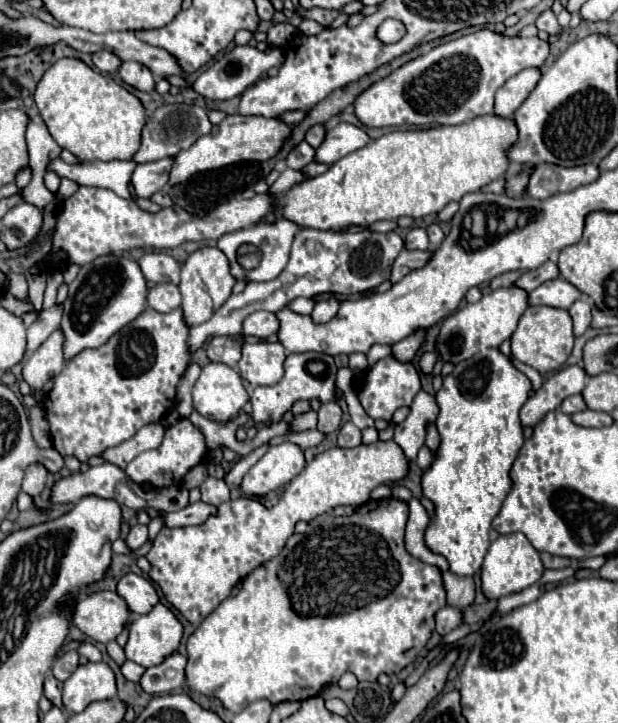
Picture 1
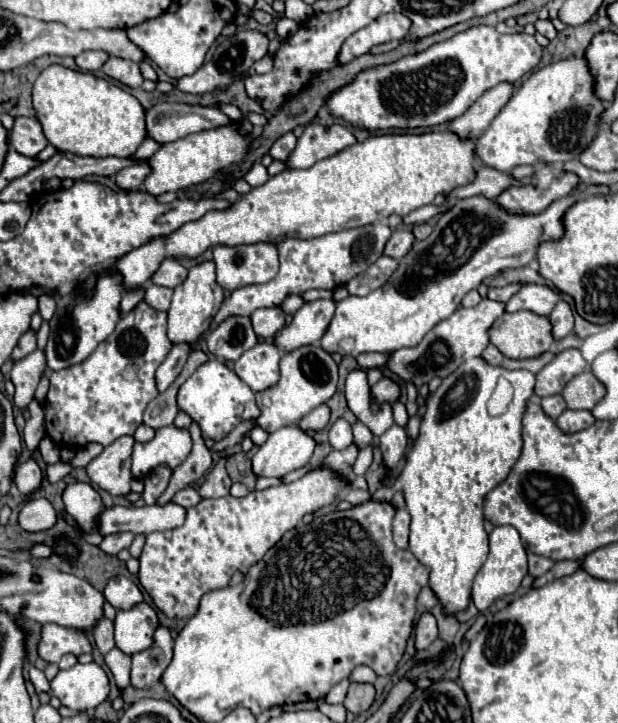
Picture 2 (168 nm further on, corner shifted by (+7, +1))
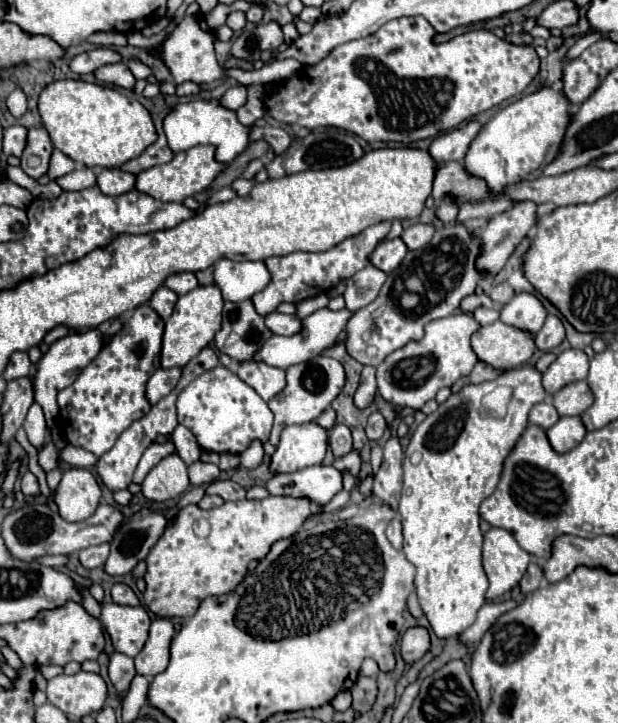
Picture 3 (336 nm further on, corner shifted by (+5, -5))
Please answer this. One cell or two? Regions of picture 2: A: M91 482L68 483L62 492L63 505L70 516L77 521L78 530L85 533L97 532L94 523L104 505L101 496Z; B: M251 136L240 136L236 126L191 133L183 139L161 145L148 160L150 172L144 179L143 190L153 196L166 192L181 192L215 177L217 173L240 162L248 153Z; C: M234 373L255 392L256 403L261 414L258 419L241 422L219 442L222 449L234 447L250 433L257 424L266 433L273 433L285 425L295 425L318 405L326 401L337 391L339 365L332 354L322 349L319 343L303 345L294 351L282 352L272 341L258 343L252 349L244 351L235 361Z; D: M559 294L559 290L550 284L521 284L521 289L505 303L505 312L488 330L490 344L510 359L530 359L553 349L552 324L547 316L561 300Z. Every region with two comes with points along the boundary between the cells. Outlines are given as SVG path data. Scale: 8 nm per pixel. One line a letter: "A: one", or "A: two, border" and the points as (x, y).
A: one
B: one
C: two, border (282, 352), (278, 363), (278, 380), (271, 386), (255, 392)
D: two, border (505, 312), (530, 311), (537, 315), (546, 316)

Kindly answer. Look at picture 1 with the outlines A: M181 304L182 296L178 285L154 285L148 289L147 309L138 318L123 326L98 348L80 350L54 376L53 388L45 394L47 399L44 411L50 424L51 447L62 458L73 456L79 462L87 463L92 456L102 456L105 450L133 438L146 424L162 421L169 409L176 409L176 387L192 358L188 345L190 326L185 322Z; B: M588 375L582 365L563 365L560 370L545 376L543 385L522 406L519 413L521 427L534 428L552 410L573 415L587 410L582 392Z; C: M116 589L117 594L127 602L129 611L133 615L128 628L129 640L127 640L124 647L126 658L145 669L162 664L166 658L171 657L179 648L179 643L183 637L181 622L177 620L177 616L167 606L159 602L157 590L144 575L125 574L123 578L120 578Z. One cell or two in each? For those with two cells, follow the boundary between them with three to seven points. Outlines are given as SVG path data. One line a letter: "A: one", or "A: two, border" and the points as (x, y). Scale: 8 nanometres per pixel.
A: two, border (179, 307), (175, 307), (167, 312), (147, 308)
B: two, border (581, 394), (569, 395), (558, 408)
C: two, border (159, 603), (147, 613), (135, 614), (133, 616)

